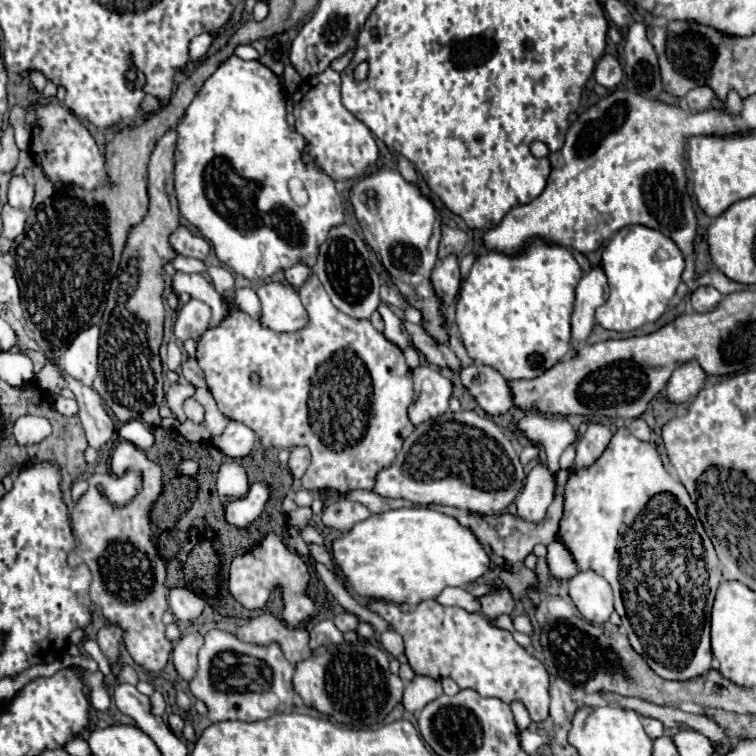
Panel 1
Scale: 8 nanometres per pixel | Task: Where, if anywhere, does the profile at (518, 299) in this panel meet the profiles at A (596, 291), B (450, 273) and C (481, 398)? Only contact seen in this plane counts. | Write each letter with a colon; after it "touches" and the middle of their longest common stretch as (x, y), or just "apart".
A: touches (573, 309)
B: touches (458, 290)
C: touches (491, 368)

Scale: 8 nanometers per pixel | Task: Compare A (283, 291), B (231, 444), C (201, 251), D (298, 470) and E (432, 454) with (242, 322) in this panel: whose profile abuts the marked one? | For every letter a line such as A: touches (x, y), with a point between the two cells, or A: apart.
A: touches (287, 331)
B: touches (247, 426)
C: apart
D: touches (310, 457)
E: touches (394, 458)

